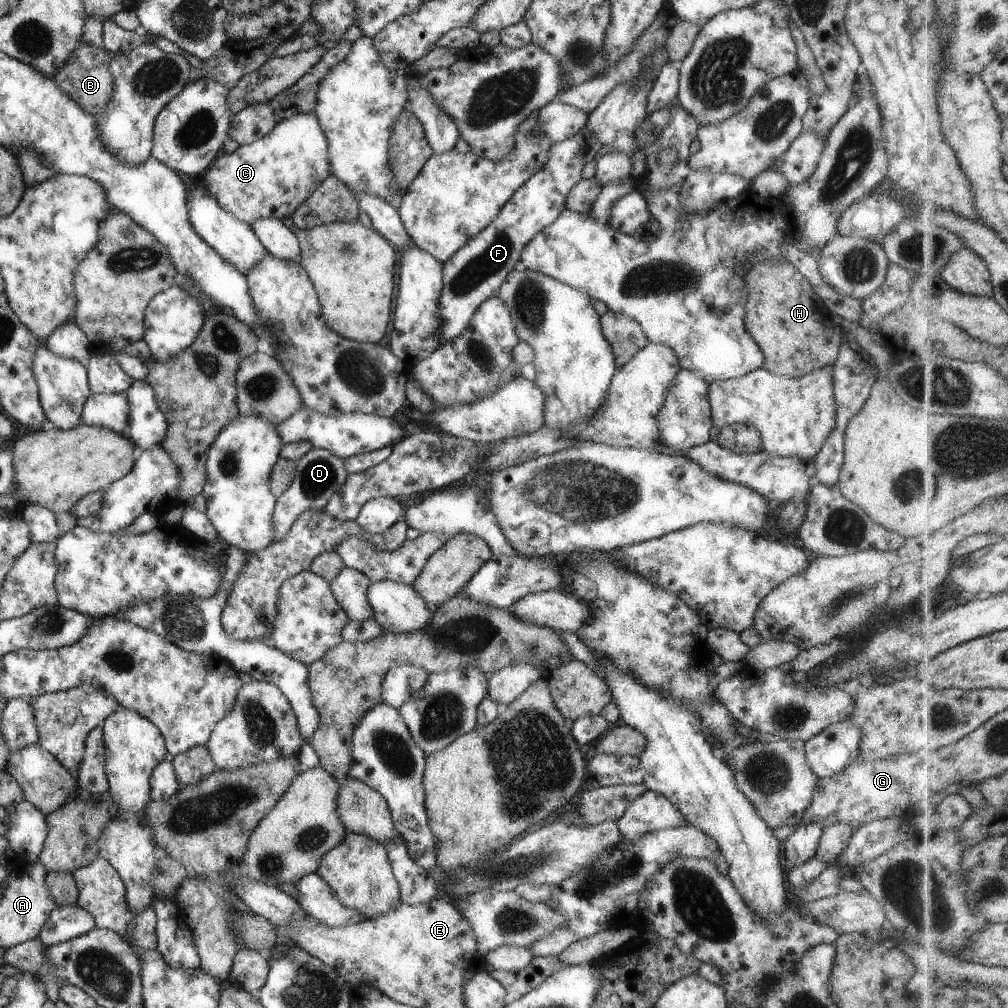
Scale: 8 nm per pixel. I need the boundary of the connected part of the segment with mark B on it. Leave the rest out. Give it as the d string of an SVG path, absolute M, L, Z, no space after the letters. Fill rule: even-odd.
M87 16L84 35L79 46L73 51L67 66L54 77L56 84L66 91L86 112L96 115L108 103L113 95L115 84L110 71L114 53L103 46L103 22L99 18Z

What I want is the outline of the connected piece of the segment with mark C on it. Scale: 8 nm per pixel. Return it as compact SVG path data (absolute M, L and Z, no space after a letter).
M303 113L300 115L295 115L293 118L279 121L276 126L274 126L274 129L262 139L256 140L255 142L249 143L248 145L239 147L235 152L223 153L223 155L218 156L214 163L208 168L206 176L204 176L204 186L207 189L207 192L212 197L215 197L217 199L218 205L226 213L233 215L237 220L240 220L242 223L252 225L256 220L264 218L277 219L282 221L283 218L289 218L298 209L298 206L301 206L304 203L304 200L307 200L307 197L310 196L310 194L314 192L314 190L318 188L318 186L330 175L327 149L328 144L326 136L324 135L322 128L319 126L315 114Z

